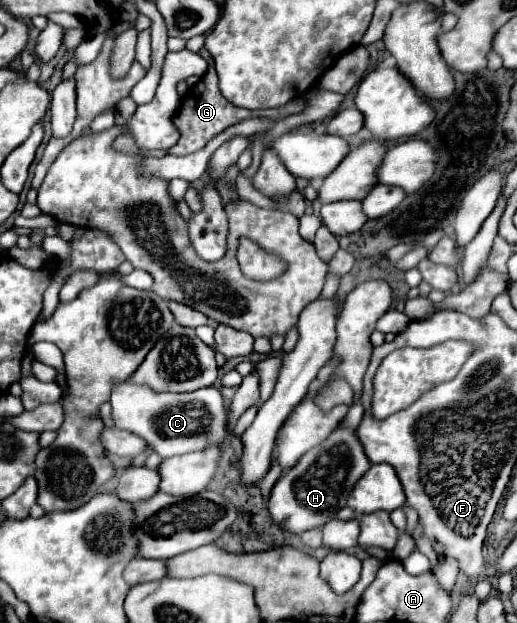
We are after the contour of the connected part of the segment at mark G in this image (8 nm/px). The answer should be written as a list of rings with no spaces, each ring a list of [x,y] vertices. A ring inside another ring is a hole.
[[[202,48],[202,50],[200,50],[200,56],[210,64],[210,68],[208,68],[208,72],[200,78],[200,82],[194,86],[194,92],[192,92],[190,96],[184,94],[184,98],[182,98],[182,106],[180,106],[180,110],[178,110],[176,118],[174,118],[174,124],[178,126],[178,130],[180,130],[180,134],[182,134],[180,140],[178,140],[178,144],[176,144],[174,148],[170,148],[170,154],[174,154],[174,156],[186,156],[186,154],[192,154],[192,152],[204,148],[206,142],[208,142],[210,138],[214,138],[218,132],[222,132],[224,128],[228,128],[228,126],[232,126],[232,124],[238,124],[238,122],[242,122],[242,120],[246,120],[246,118],[266,116],[266,118],[278,120],[278,118],[286,118],[286,116],[290,116],[290,114],[300,114],[300,112],[306,108],[306,100],[304,100],[304,98],[294,98],[294,100],[290,100],[286,106],[272,108],[272,110],[244,110],[244,108],[236,108],[234,104],[230,104],[230,102],[220,94],[218,76],[216,76],[216,72],[214,72],[214,62],[212,62],[210,52],[208,52],[206,48]]]

